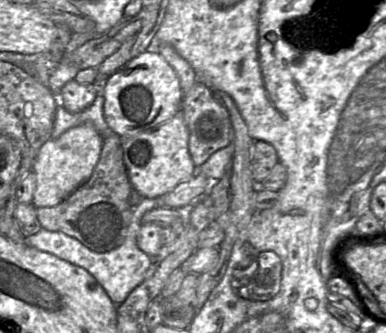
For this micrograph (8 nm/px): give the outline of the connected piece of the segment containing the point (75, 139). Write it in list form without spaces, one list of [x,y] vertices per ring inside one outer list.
[[[84,122],[62,133],[58,138],[50,138],[39,149],[31,171],[36,176],[36,189],[32,204],[37,207],[54,207],[65,200],[78,187],[87,182],[100,158],[103,138],[90,122]]]

